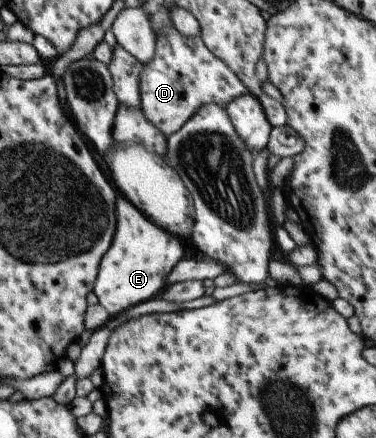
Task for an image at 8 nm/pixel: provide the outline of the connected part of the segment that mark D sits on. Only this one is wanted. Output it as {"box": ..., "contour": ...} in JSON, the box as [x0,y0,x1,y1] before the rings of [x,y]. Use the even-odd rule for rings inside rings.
{"box":[140,26,250,137],"contour":[[[174,26],[157,37],[154,57],[140,74],[140,109],[165,137],[176,133],[201,106],[213,103],[223,107],[247,93],[250,91],[233,69],[205,46],[201,36],[188,38]]]}

